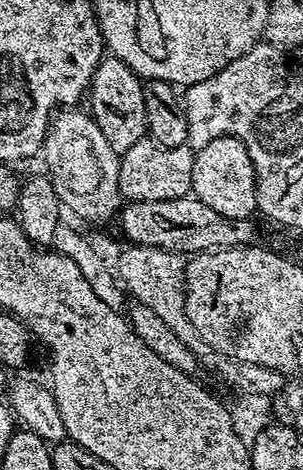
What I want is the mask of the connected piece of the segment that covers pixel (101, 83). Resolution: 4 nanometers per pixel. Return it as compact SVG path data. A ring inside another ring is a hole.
M112 55L103 56L90 80L88 112L108 139L109 146L118 154L126 153L128 147L140 143L140 139L147 136L143 84L139 74L133 73L124 62Z

